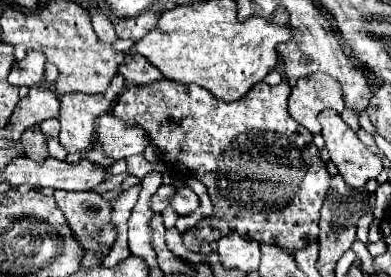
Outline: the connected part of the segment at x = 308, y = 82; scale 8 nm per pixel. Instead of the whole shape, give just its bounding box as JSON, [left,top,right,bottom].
[289,74,345,134]

